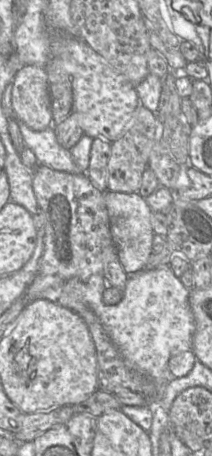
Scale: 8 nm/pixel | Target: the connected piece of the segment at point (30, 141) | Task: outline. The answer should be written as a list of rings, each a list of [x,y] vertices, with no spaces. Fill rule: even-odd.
[[[19,121],[19,127],[25,146],[33,151],[39,164],[71,174],[86,174],[74,163],[70,150],[58,143],[53,125],[35,131]]]

